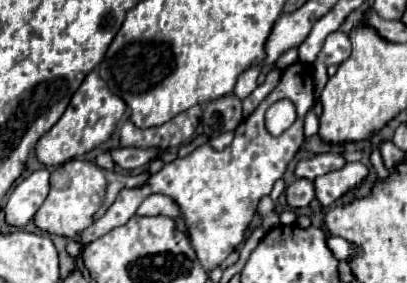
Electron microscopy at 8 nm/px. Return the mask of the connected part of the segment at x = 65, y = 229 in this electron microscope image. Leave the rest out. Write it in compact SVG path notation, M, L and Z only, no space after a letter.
M69 160L51 172L51 192L45 198L45 202L41 204L41 208L37 210L33 220L41 230L45 230L49 234L75 238L87 226L91 226L99 214L105 212L105 202L109 208L113 204L113 200L117 198L119 190L129 184L137 184L137 182L127 176L121 176L117 172L99 168L97 164L93 164L89 160Z

